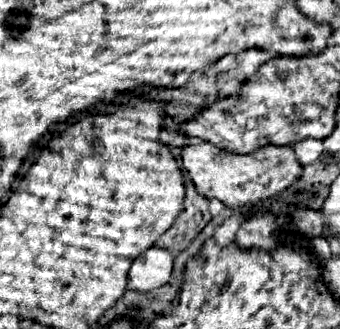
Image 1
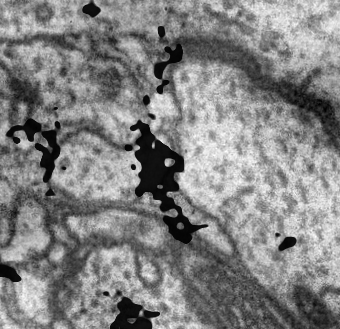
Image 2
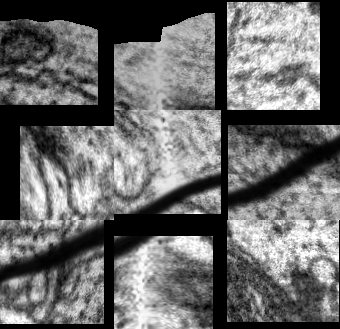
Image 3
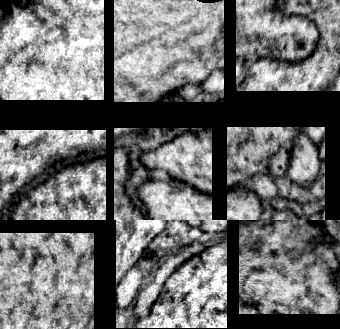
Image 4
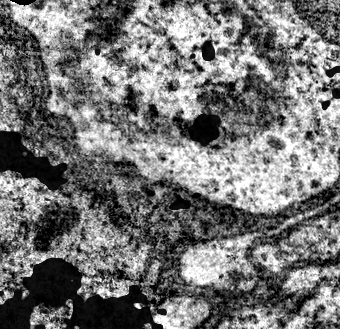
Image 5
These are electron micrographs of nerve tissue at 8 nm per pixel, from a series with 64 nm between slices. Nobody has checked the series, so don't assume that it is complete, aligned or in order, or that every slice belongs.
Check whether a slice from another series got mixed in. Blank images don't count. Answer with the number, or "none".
5

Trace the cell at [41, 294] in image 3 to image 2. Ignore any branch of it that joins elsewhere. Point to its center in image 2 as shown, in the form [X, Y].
[59, 254]

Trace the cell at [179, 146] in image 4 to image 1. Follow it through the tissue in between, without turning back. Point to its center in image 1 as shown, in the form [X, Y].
[288, 103]

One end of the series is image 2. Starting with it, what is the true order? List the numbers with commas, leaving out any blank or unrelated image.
2, 3, 1, 4

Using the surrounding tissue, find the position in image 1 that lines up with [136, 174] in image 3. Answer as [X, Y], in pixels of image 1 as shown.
[228, 140]

